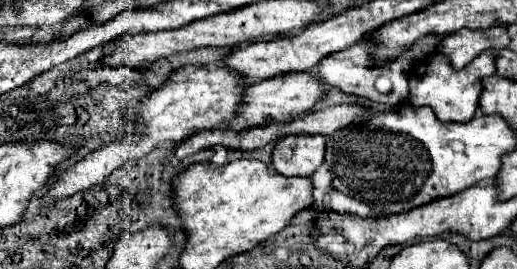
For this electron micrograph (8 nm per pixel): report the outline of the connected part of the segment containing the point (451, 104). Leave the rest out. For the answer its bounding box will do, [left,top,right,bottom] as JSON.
[409,50,497,122]

